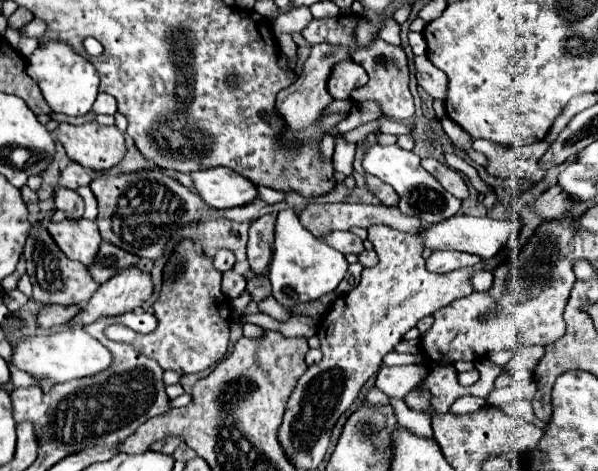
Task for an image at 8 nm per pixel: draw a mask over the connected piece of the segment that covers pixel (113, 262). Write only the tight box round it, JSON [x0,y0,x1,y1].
[87,241,139,283]

